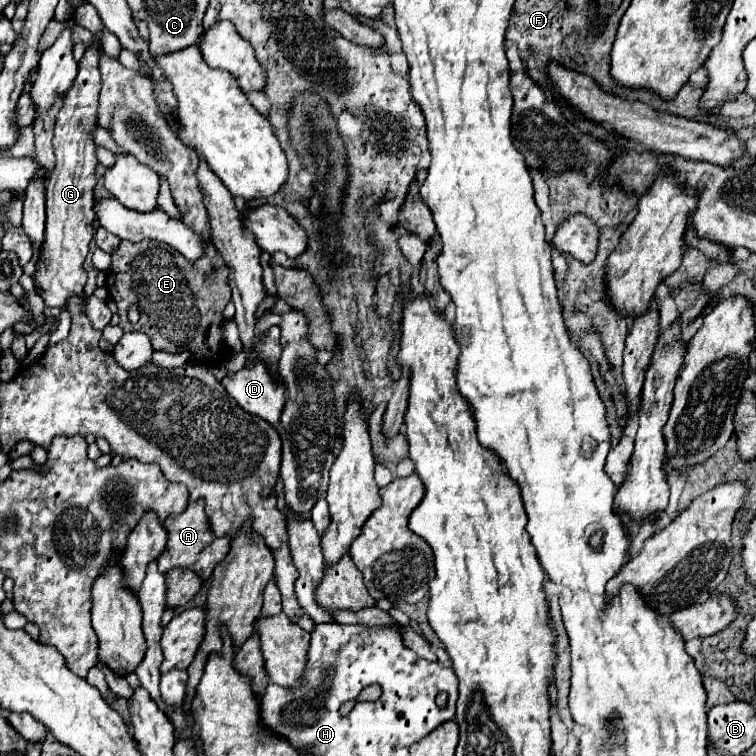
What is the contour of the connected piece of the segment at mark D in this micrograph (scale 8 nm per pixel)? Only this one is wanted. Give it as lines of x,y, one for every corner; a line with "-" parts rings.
256,363
252,369
244,367
242,371
224,377
222,385
244,411
262,417
274,427
278,425
286,395
280,381
270,375
264,363

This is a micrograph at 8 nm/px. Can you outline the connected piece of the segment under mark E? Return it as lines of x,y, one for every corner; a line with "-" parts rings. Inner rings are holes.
122,241
120,249
112,253
108,293
118,305
120,327
126,333
146,333
156,351
188,351
192,361
204,361
208,365
218,365
228,359
222,333
222,311
230,301
228,265
224,265
224,259
214,245
206,249
202,259
188,261
184,255
158,241
-
130,305
138,305
142,313
136,325
126,319

